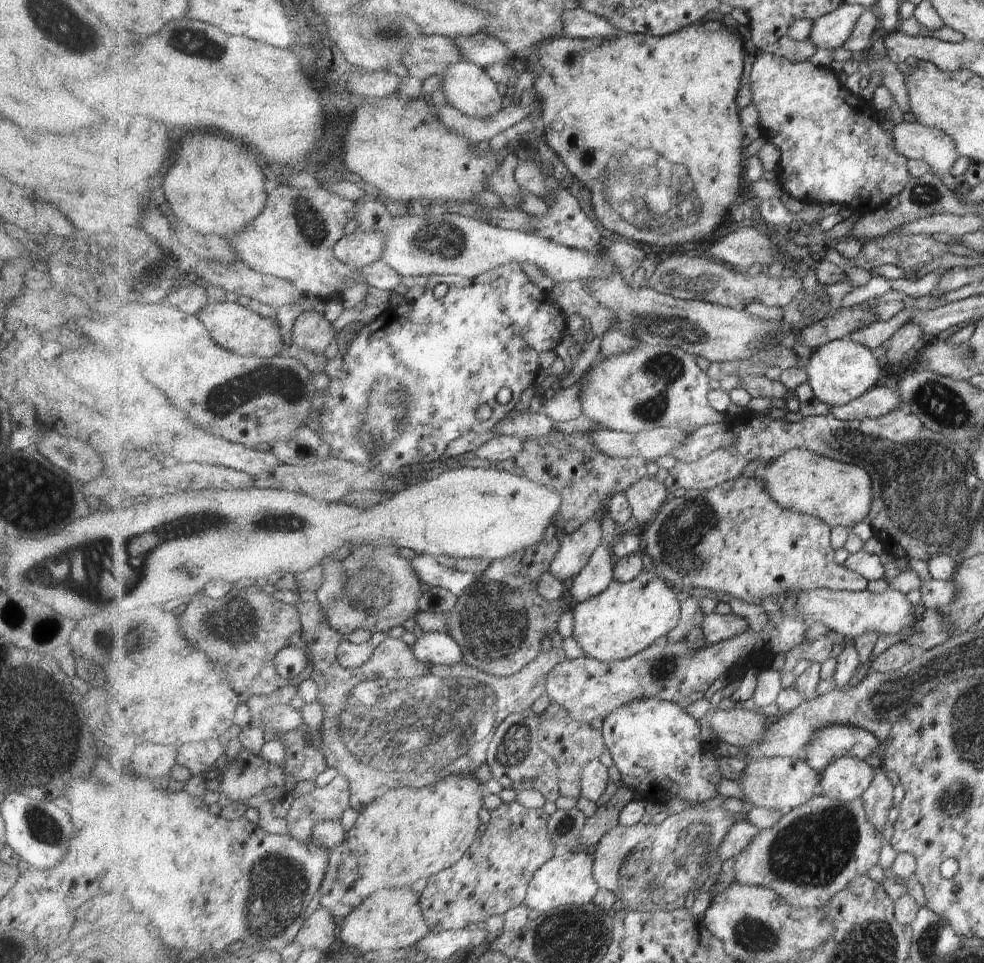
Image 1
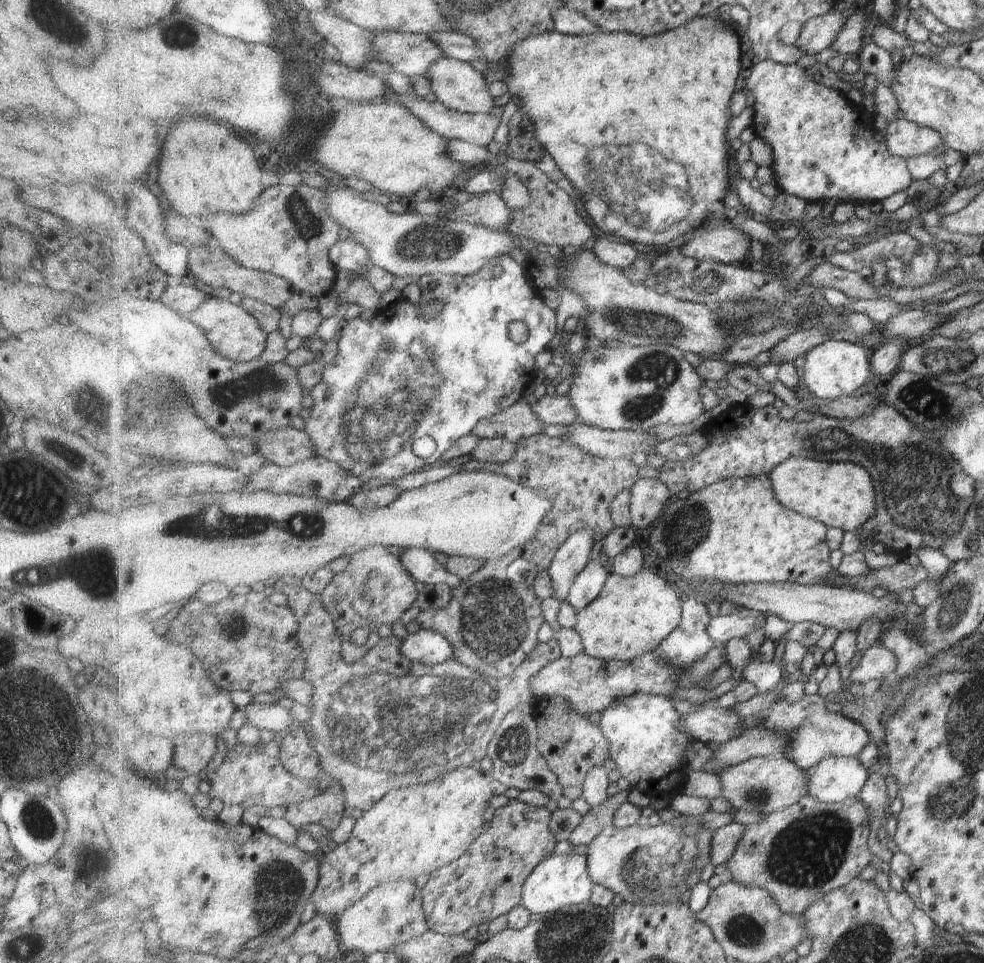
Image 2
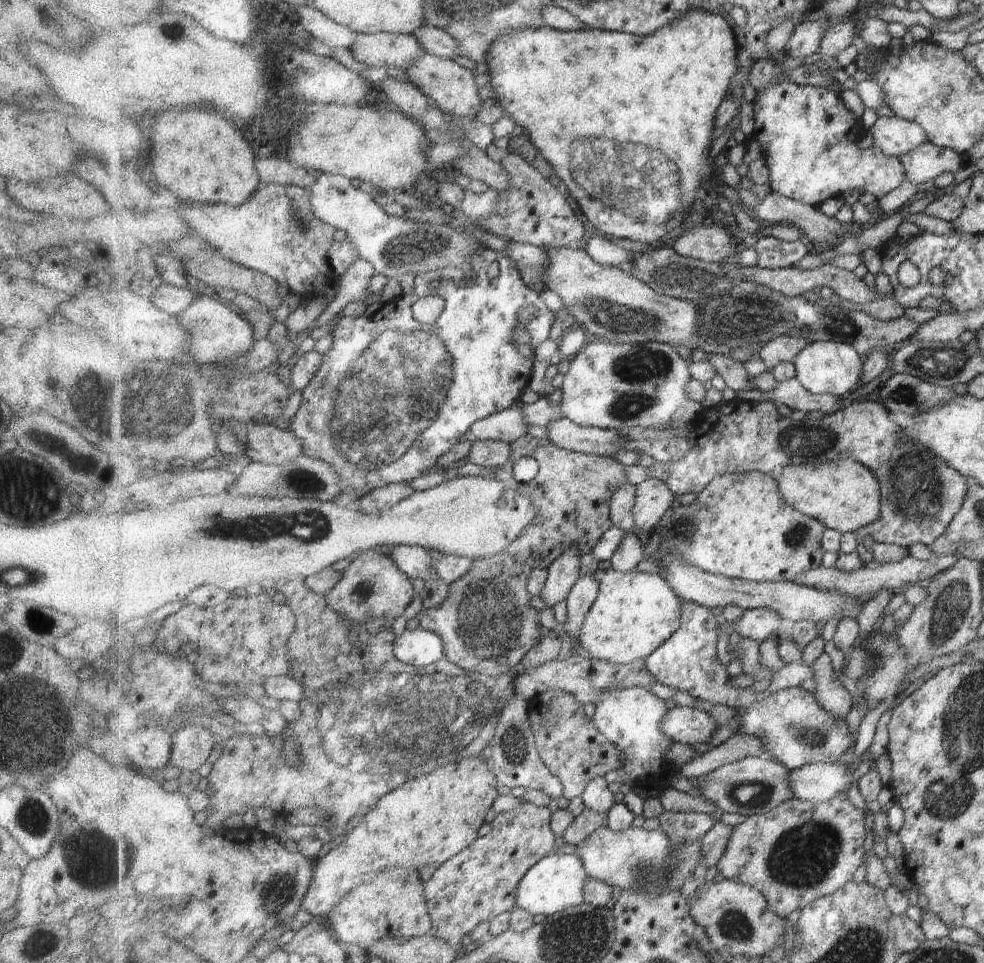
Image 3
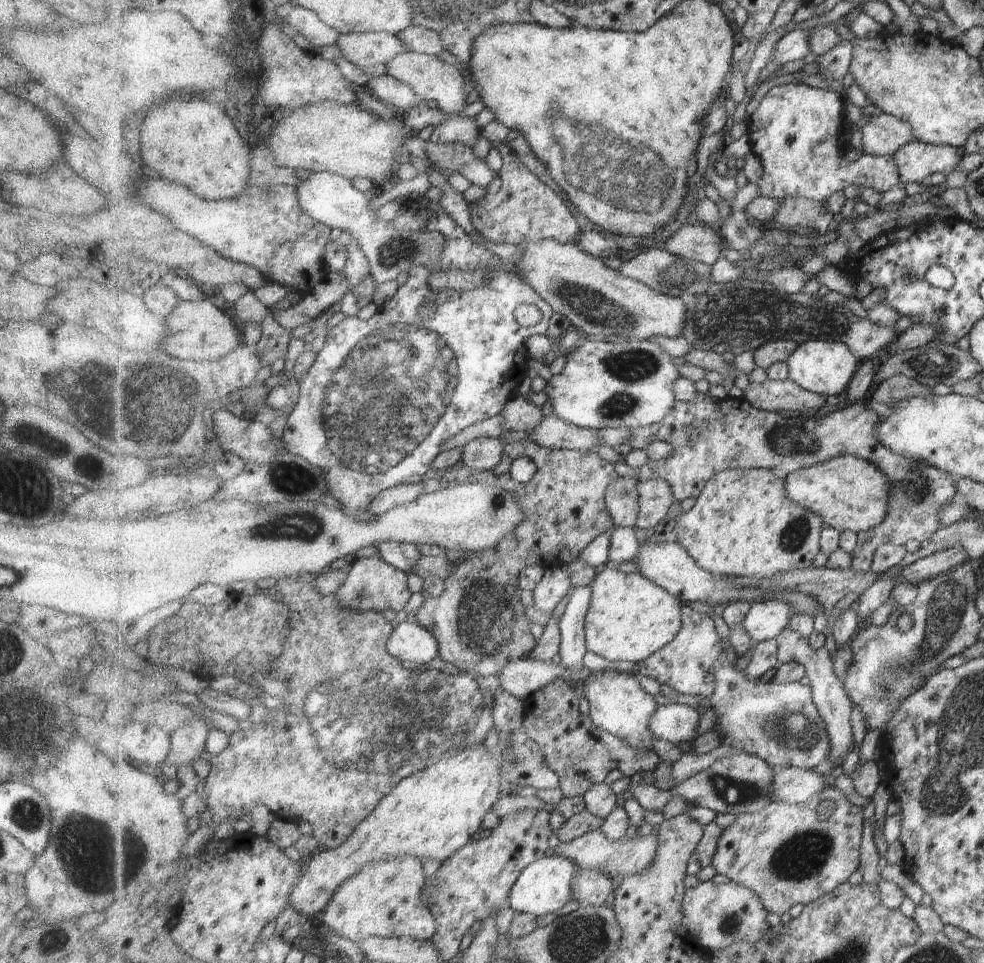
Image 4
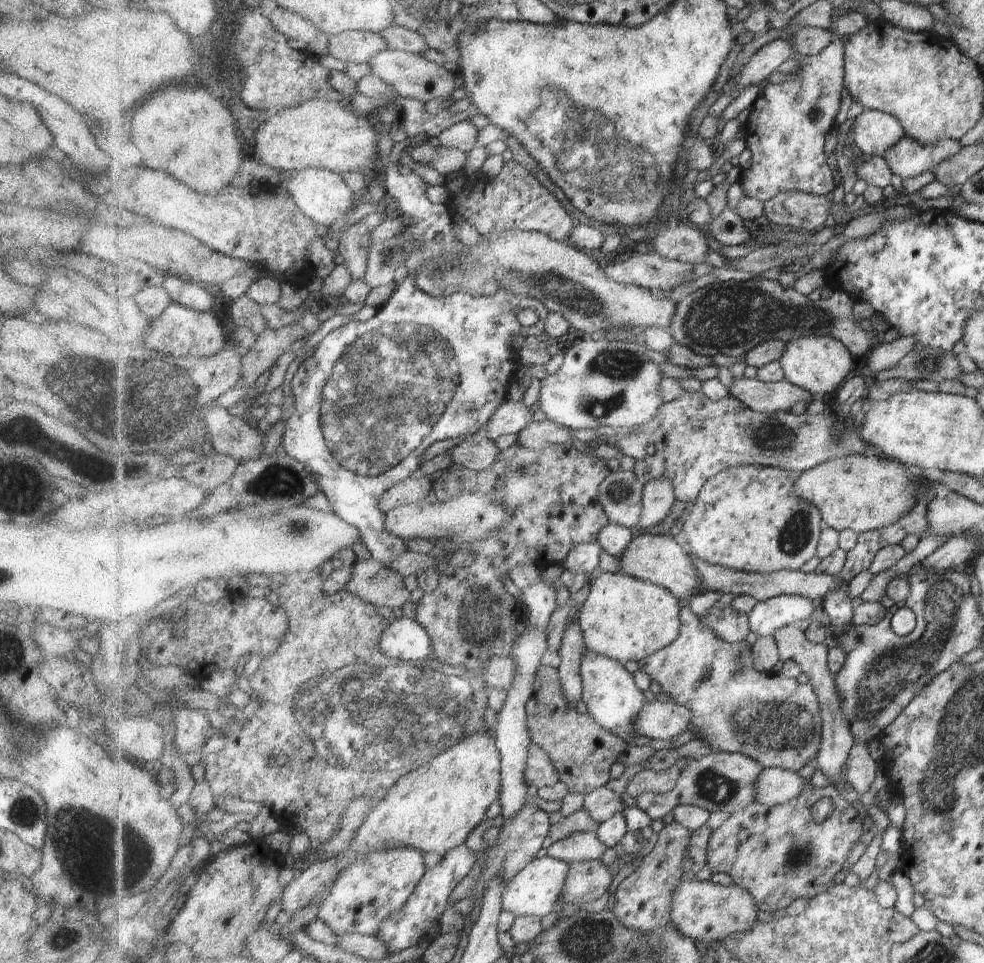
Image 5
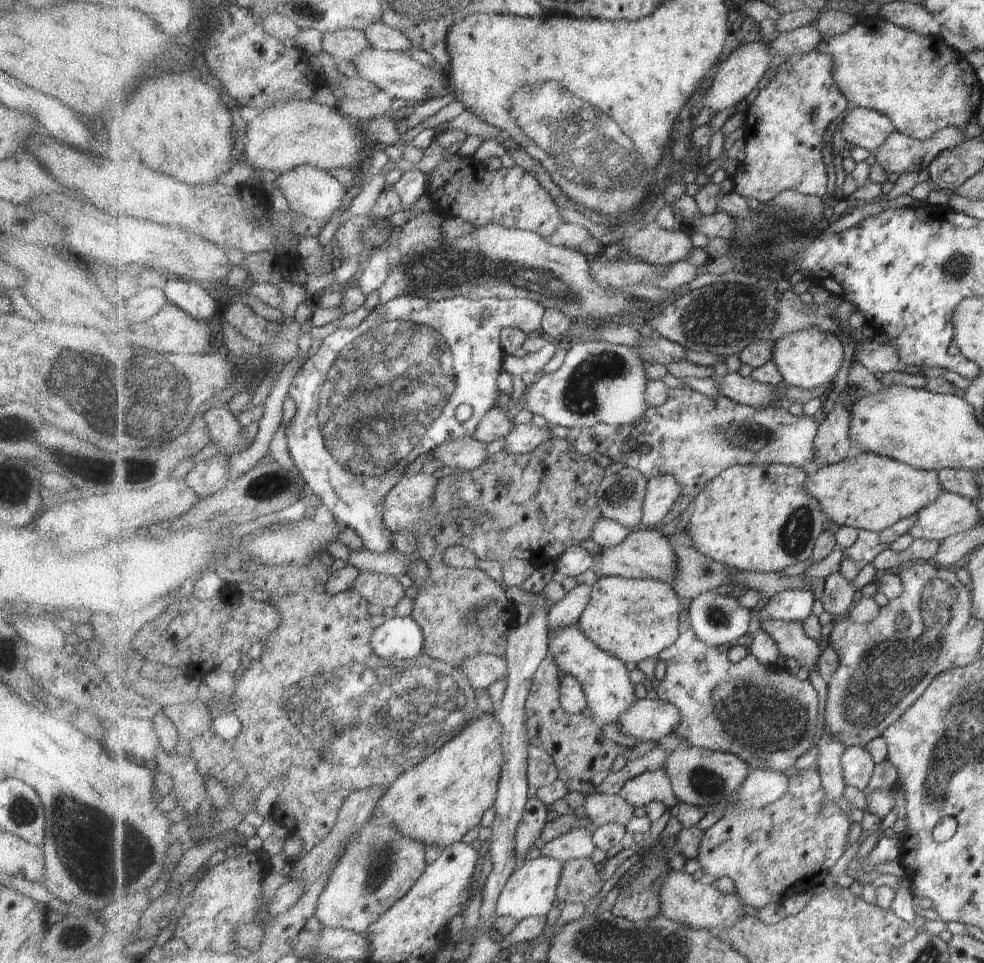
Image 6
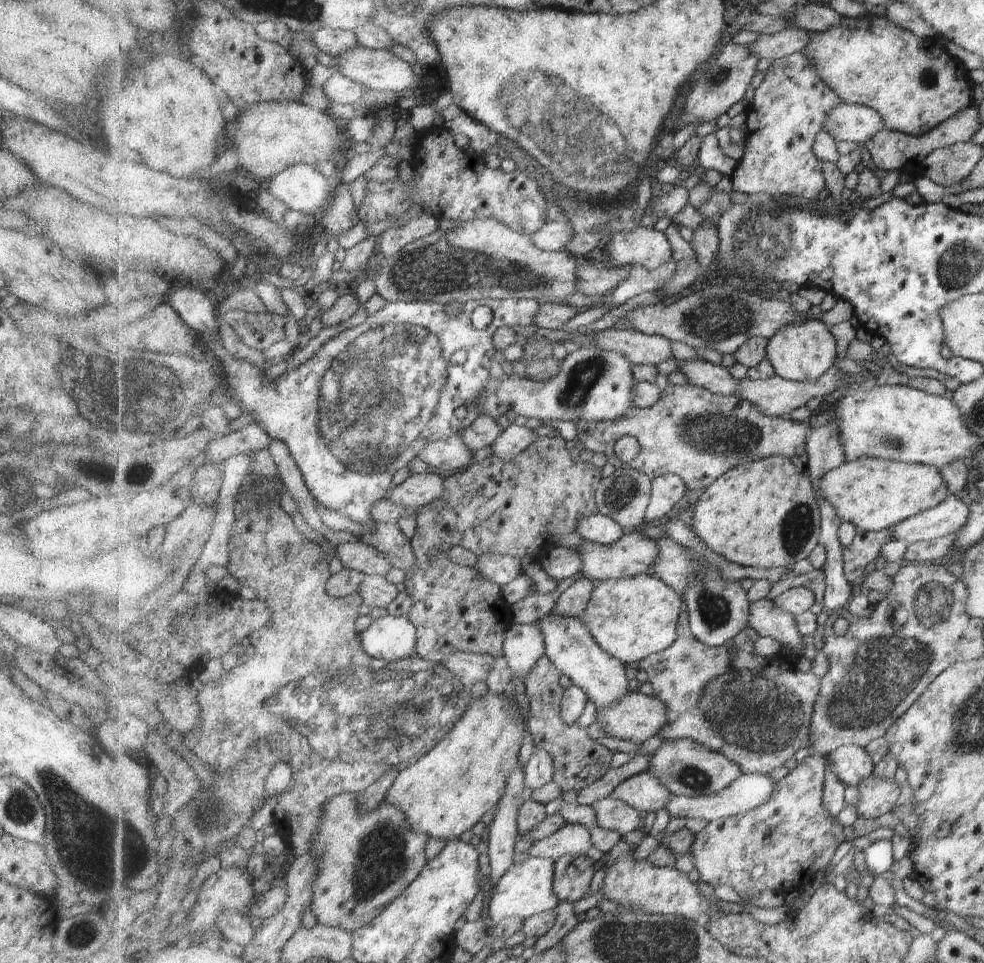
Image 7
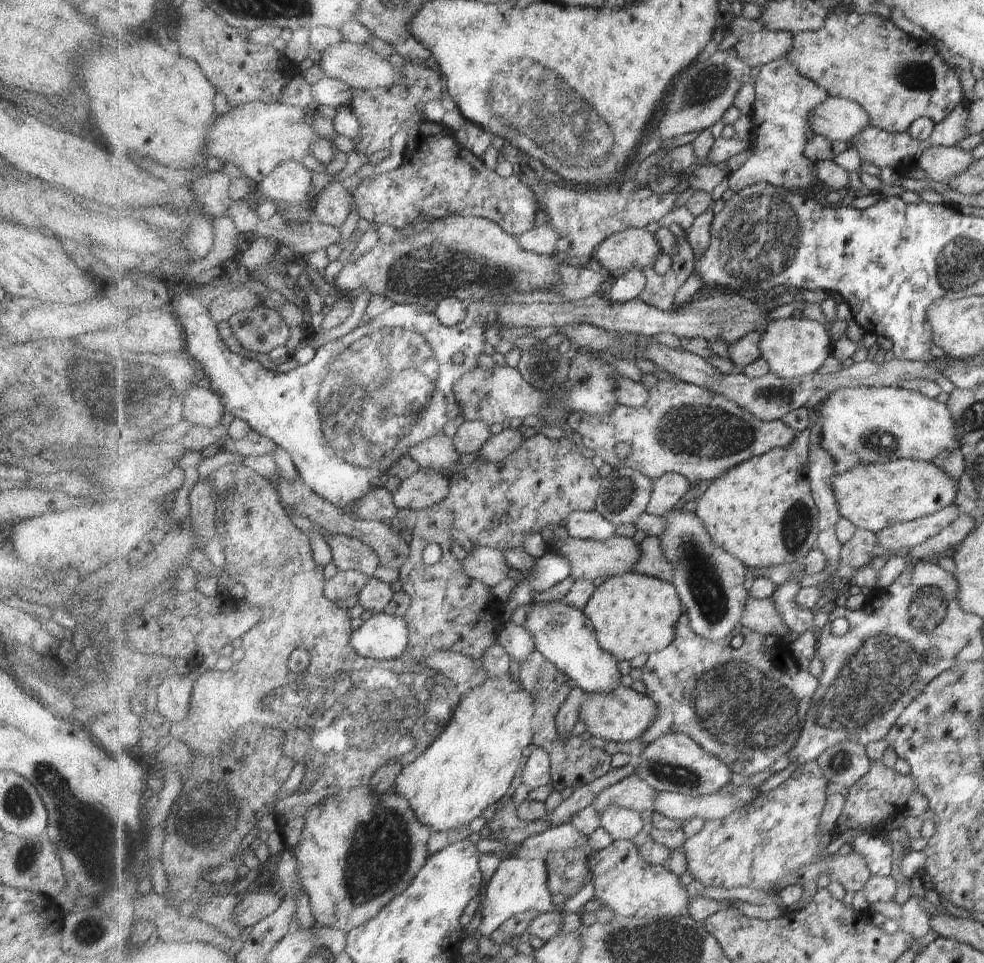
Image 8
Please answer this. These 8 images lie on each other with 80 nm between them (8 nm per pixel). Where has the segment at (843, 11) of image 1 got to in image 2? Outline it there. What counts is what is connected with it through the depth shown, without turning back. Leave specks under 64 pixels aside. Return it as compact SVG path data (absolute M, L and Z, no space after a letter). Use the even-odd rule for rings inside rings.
M832 11L808 20L803 24L800 35L793 45L810 55L817 54L825 48L831 48L834 38L841 32L850 16L845 17L841 12Z

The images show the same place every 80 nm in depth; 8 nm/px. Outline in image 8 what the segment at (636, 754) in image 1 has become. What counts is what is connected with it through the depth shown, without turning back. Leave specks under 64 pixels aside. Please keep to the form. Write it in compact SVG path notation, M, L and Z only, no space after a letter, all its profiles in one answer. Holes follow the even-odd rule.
M563 601L535 603L523 627L533 634L539 651L586 693L611 694L621 685L623 672L619 670L619 660L601 647L591 620L582 610Z

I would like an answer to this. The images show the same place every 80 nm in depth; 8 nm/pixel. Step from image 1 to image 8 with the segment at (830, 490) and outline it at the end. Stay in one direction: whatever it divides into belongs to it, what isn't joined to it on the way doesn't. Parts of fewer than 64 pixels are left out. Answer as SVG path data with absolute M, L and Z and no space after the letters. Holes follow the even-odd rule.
M899 459L877 464L861 464L843 474L835 474L831 488L841 516L859 529L880 533L888 526L933 514L955 501L957 483L932 462Z

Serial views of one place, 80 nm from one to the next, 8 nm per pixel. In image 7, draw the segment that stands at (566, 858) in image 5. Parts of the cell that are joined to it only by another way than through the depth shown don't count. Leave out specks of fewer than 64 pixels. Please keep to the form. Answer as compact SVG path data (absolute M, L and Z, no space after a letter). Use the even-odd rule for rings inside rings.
M570 822L557 834L551 834L537 844L533 843L527 852L530 857L542 857L556 862L565 856L585 856L593 846L591 830Z

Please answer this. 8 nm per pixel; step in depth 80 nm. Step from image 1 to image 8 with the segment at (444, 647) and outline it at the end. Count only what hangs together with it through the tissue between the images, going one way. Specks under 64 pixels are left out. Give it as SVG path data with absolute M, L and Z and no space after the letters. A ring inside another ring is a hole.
M377 613L353 631L351 646L363 657L391 661L408 655L409 640L405 617Z

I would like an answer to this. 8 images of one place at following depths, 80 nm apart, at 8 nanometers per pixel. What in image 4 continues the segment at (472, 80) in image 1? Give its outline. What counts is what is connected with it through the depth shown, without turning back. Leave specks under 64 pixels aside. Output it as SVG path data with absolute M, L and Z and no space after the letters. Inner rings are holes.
M409 51L395 56L389 64L386 64L386 70L386 75L393 76L393 78L397 78L397 80L411 86L413 92L420 99L435 101L438 108L449 116L461 115L463 110L469 106L467 104L468 93L466 94L467 87L465 84L470 79L470 74L463 66L445 63L434 55Z

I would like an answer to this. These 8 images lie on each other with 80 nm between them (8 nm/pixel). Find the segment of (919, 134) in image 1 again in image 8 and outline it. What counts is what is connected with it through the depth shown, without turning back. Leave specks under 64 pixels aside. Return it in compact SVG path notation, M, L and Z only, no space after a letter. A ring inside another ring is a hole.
M831 95L823 104L813 110L808 118L814 134L820 134L830 142L847 142L856 137L861 130L873 125L870 122L870 114L858 102Z

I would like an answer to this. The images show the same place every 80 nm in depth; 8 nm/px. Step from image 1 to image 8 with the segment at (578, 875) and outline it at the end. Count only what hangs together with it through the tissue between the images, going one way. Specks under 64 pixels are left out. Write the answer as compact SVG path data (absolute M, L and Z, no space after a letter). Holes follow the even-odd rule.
M512 856L502 859L486 888L486 896L481 910L479 935L490 938L507 920L525 912L537 914L556 910L549 890L549 868L545 859L524 860Z

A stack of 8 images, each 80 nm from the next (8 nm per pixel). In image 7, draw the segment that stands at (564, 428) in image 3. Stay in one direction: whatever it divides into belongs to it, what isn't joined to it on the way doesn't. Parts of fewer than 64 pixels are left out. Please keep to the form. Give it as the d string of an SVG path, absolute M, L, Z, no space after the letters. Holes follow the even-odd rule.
M513 423L495 440L495 444L492 445L492 455L504 460L515 458L537 440L539 440L539 436L531 428Z

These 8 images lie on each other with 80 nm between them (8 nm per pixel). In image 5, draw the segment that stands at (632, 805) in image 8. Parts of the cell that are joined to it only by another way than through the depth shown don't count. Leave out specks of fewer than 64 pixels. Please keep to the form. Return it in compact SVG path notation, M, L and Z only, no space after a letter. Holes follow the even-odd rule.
M684 757L677 761L677 764L669 770L654 772L653 770L643 770L635 774L627 788L627 794L637 801L637 798L645 792L655 792L655 794L666 794L671 792L677 785L680 772L689 758Z

